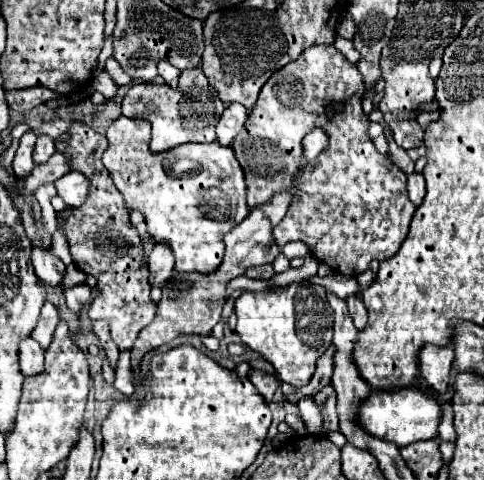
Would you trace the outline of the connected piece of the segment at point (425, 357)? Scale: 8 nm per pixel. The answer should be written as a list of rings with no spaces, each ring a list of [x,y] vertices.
[[[427,343],[423,345],[423,349],[419,349],[417,359],[419,359],[419,373],[425,379],[427,387],[431,391],[445,393],[449,387],[453,349]]]

